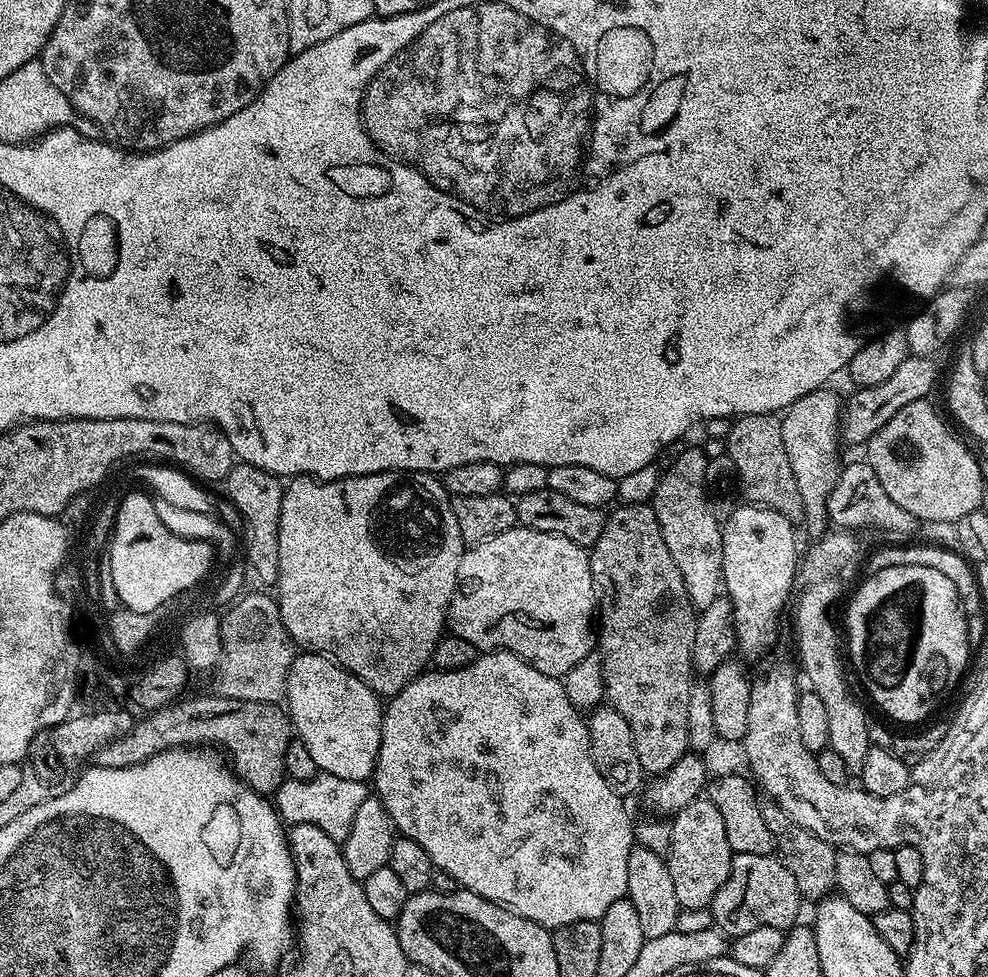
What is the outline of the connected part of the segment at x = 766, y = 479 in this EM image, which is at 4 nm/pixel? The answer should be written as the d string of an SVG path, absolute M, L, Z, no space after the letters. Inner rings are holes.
M750 414L739 417L728 435L727 459L732 459L736 476L740 479L740 492L747 503L758 508L769 508L793 522L805 519L802 494L798 494L798 482L794 482L794 470L790 470L790 458L786 458L786 446L782 442L782 426L779 415Z

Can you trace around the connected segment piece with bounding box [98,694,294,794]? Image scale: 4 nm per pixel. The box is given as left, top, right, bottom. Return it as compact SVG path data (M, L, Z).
M220 695L224 696L181 699L159 709L157 716L160 717L157 720L144 720L141 724L139 721L132 732L118 740L109 740L103 745L99 749L99 767L134 766L146 762L160 752L167 752L169 748L215 746L217 749L225 748L228 751L227 759L230 761L232 771L248 787L261 794L275 793L286 778L284 759L289 744L294 740L294 729L287 711L279 703L263 704L253 700L233 700L231 695Z

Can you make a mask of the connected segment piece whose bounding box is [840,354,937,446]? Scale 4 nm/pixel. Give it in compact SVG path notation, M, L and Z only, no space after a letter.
M909 354L902 366L894 370L894 375L886 378L886 382L878 382L878 386L873 388L856 388L842 408L840 434L843 443L867 445L868 439L878 430L882 430L882 426L886 426L886 422L890 422L890 418L894 418L898 410L902 410L902 406L910 406L910 402L931 397L932 387L936 384L936 362L930 356Z

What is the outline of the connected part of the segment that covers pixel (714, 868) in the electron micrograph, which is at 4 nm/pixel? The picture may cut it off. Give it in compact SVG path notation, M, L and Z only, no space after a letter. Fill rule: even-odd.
M697 798L671 817L672 833L667 854L674 894L681 908L707 908L732 869L733 851L726 838L726 825L711 799Z

